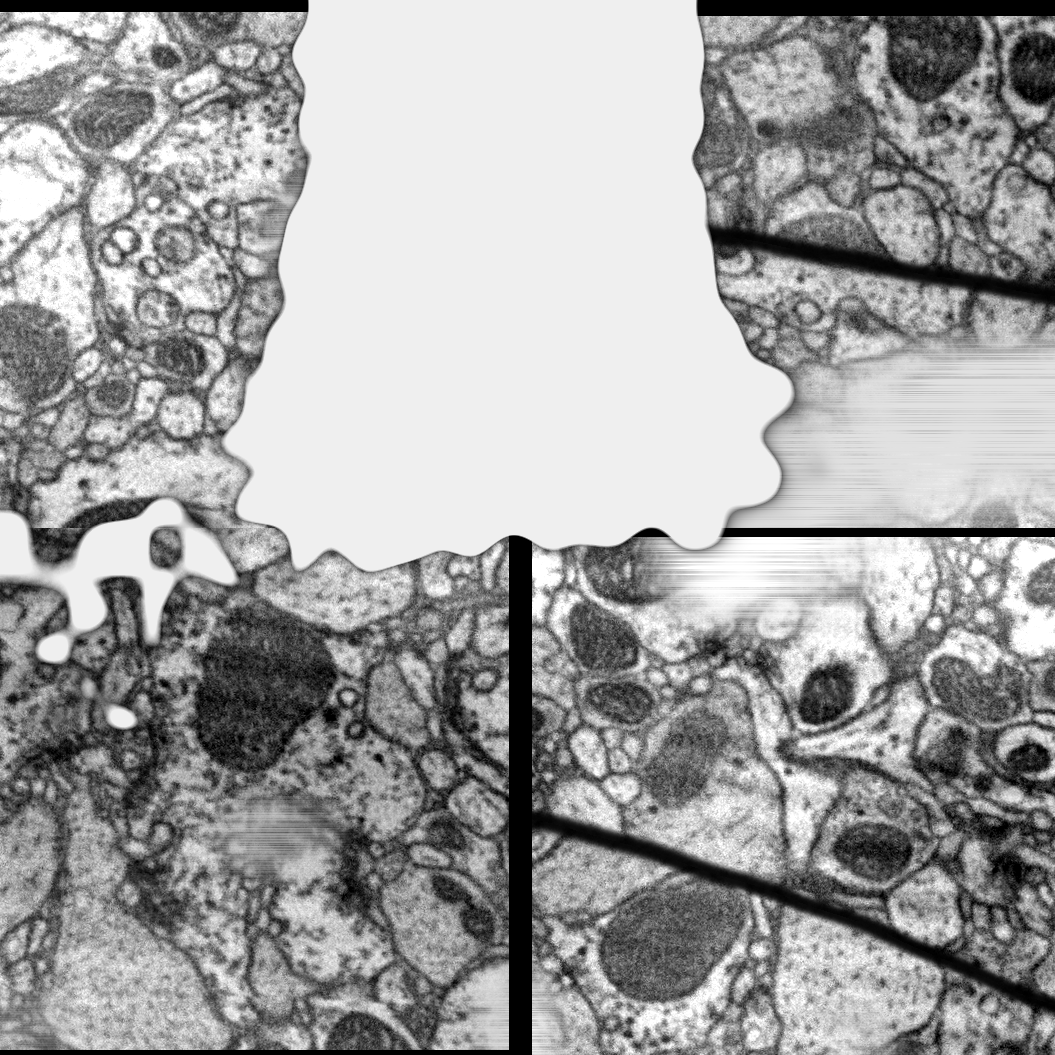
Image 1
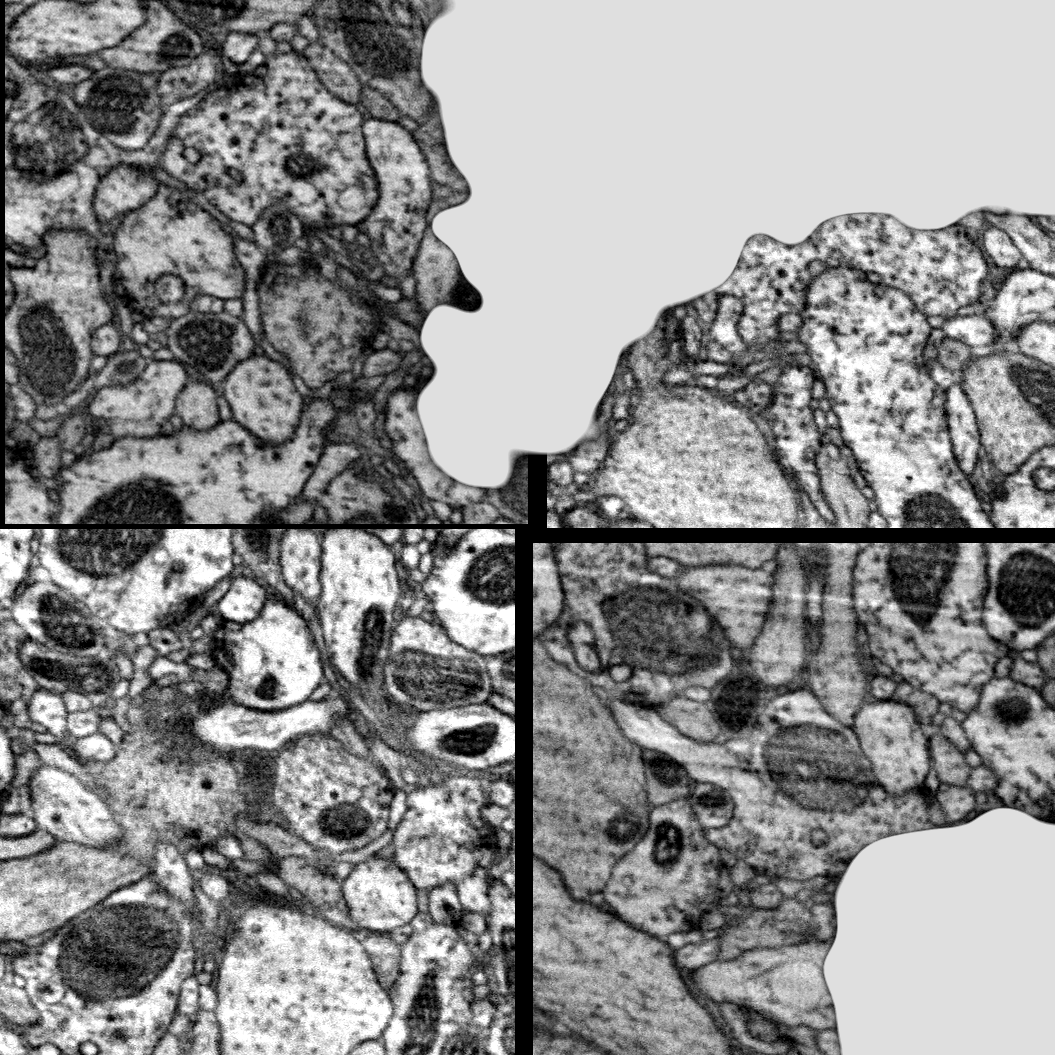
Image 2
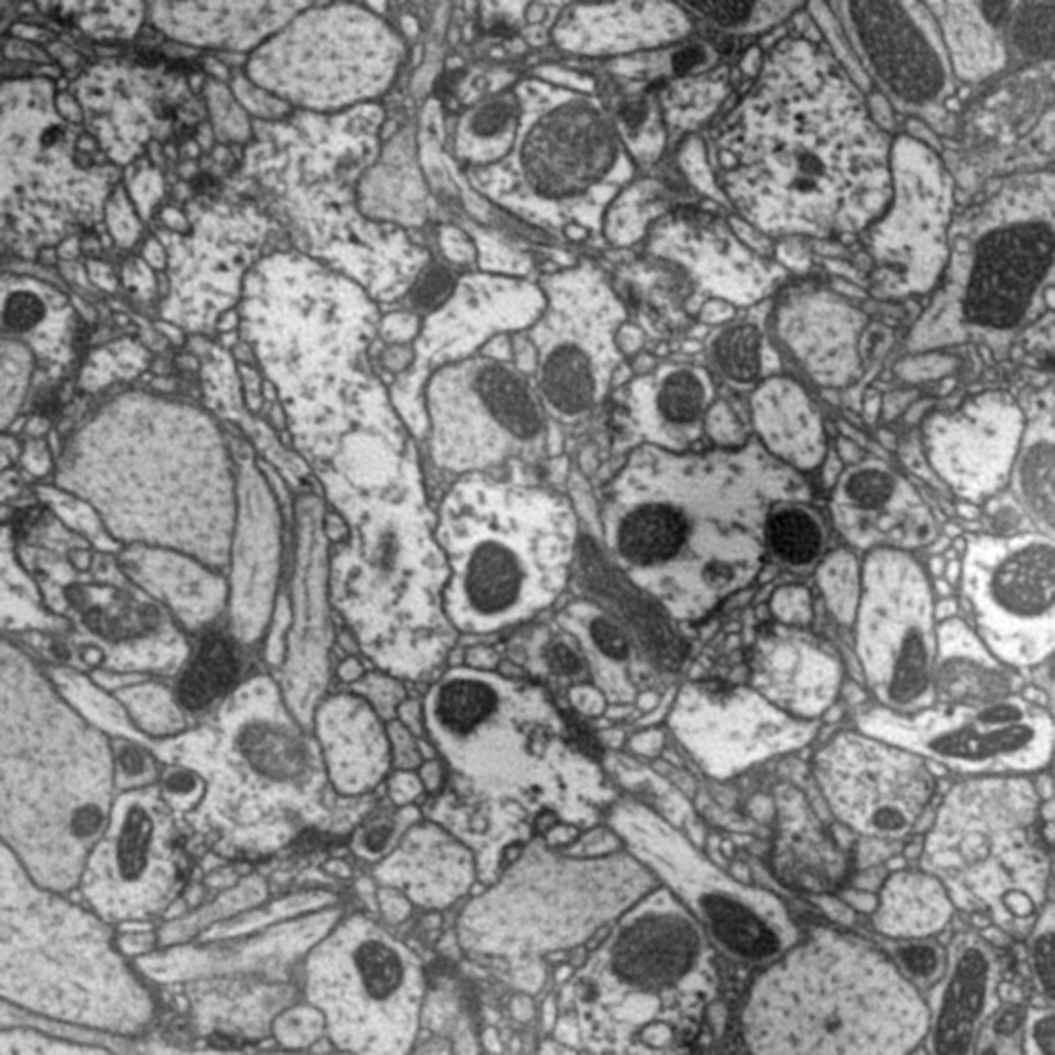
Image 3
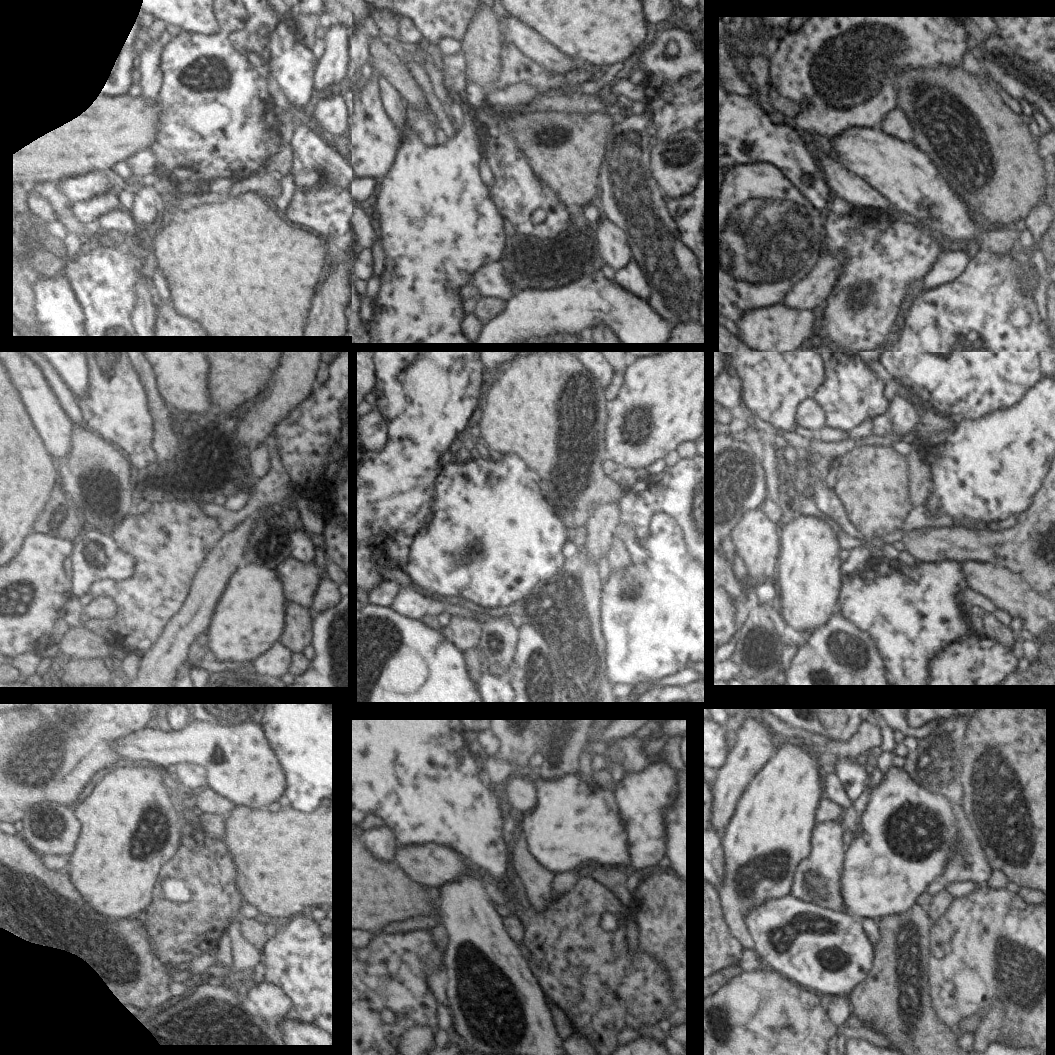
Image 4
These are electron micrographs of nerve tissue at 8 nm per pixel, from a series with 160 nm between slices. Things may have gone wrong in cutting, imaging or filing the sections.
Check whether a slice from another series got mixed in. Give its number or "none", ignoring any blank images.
none

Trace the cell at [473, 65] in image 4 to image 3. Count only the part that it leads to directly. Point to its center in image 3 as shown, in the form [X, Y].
[230, 124]

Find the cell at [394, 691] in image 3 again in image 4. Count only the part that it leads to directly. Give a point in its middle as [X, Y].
[302, 580]

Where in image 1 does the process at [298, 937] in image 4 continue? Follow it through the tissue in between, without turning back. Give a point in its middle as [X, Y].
[665, 965]

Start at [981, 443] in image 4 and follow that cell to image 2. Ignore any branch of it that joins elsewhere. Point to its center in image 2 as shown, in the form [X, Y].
[394, 228]

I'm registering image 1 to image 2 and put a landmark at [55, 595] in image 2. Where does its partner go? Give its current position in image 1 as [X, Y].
[595, 620]

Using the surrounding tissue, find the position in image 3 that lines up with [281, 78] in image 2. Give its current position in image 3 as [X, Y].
[804, 82]

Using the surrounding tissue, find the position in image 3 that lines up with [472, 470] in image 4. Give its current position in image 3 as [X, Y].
[448, 510]

